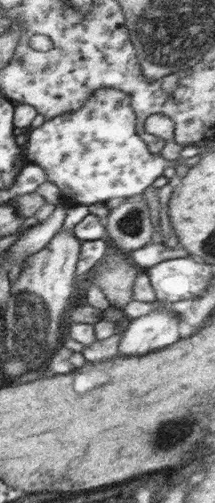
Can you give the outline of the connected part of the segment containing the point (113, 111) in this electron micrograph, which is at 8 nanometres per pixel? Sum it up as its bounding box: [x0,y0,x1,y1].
[25,88,176,205]

